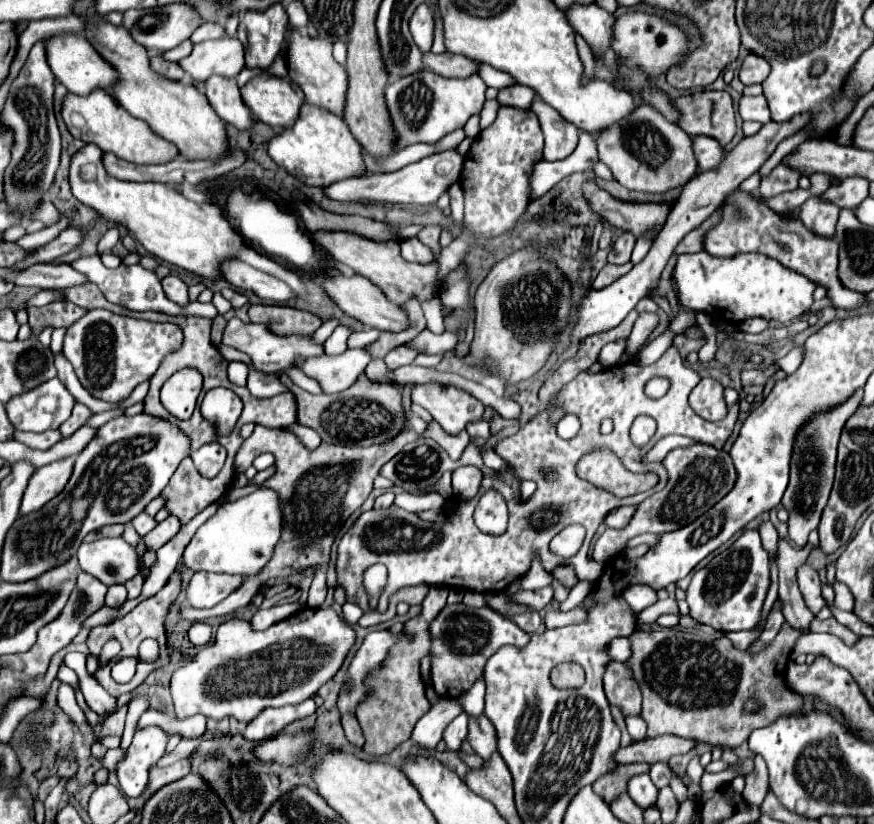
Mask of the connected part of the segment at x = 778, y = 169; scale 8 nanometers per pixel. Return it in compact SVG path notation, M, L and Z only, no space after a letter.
M777 164L773 168L773 172L769 176L765 176L761 180L761 196L763 198L771 198L777 196L781 192L789 192L799 187L799 178L803 174L801 172L791 172L791 168L787 168L787 164Z

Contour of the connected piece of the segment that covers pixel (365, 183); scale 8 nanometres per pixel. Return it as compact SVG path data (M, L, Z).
M445 150L433 156L427 156L415 164L409 164L397 172L389 174L371 174L363 178L347 178L339 180L325 188L325 196L339 202L363 202L363 200L379 200L379 202L401 202L401 204L435 204L443 192L455 182L459 182L459 172L463 170L463 156L455 150Z

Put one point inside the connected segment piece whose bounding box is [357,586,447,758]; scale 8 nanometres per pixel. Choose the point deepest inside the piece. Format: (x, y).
(398, 700)

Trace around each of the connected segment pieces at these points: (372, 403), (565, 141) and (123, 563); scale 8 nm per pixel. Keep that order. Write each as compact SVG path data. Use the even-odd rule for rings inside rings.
M281 376L281 382L295 394L297 398L297 422L313 428L323 442L331 444L347 444L347 446L371 446L391 440L399 434L405 424L405 414L401 408L401 386L399 384L377 384L367 376L359 376L359 380L339 394L309 394L297 388L289 376Z
M535 98L531 104L531 110L537 114L543 136L545 136L545 150L543 158L545 160L563 160L567 158L579 142L579 128L573 124L565 122L555 108L545 104L543 100Z
M101 538L81 544L77 558L83 572L107 586L125 584L139 570L139 556L123 538Z

